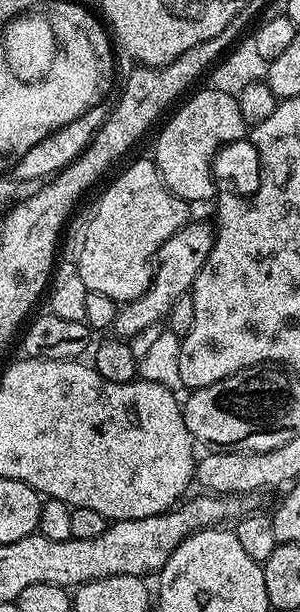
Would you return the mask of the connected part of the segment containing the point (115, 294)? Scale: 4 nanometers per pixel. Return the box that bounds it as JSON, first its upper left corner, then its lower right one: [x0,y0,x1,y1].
[74,157,190,304]

